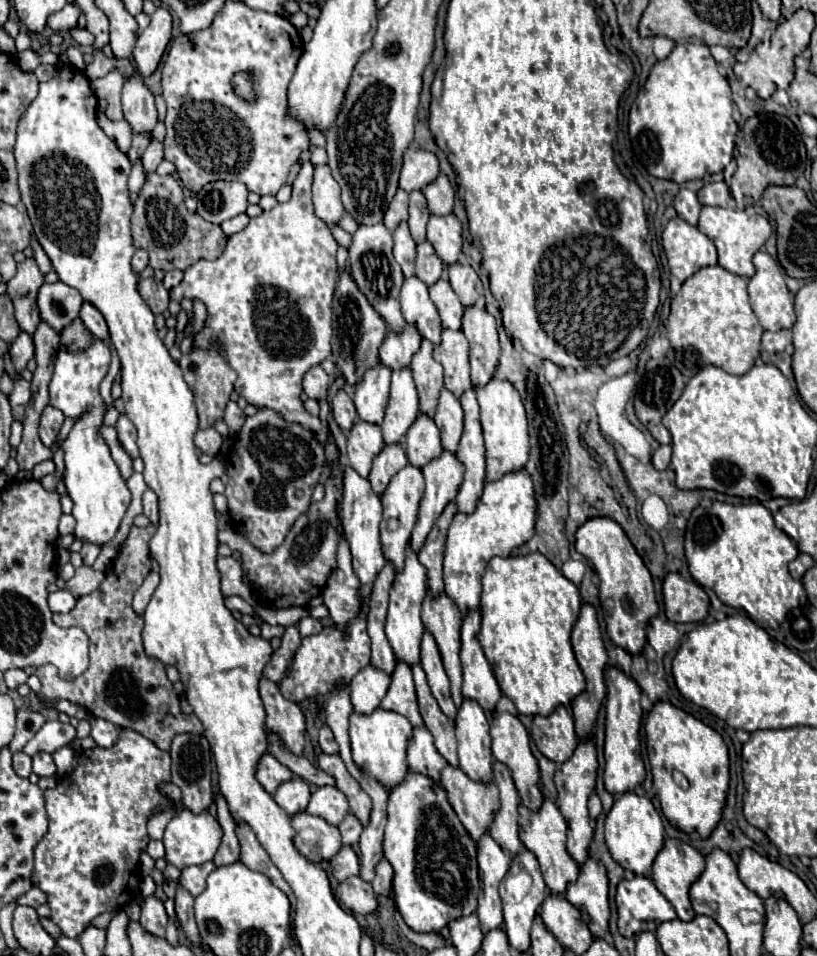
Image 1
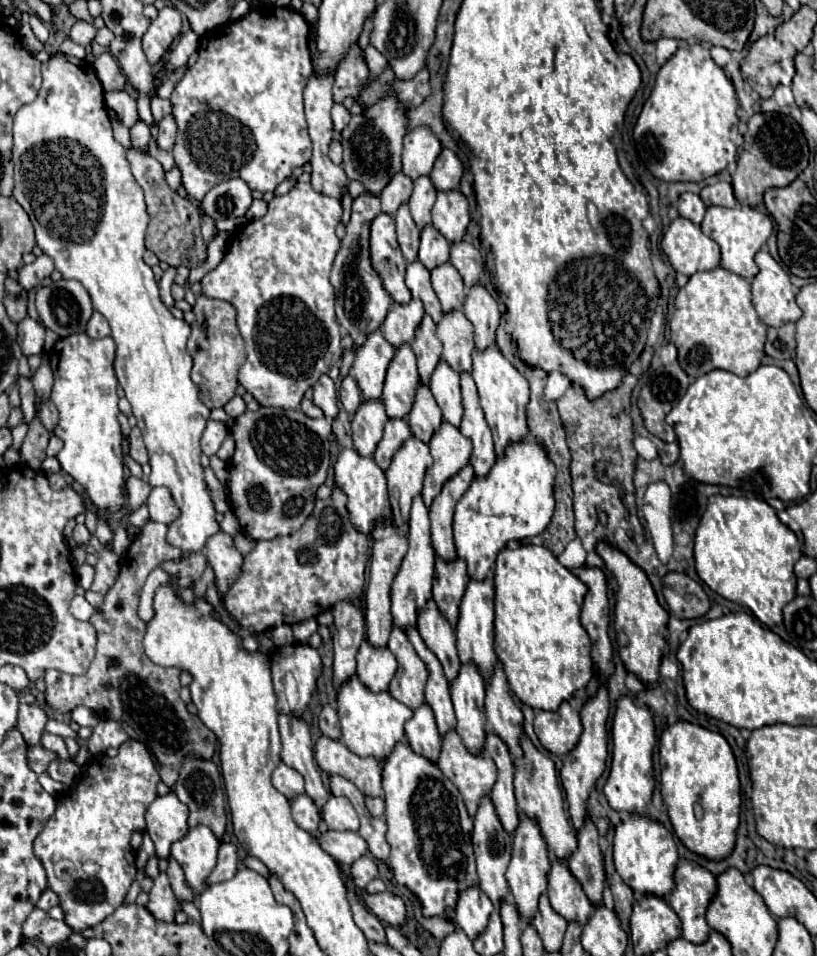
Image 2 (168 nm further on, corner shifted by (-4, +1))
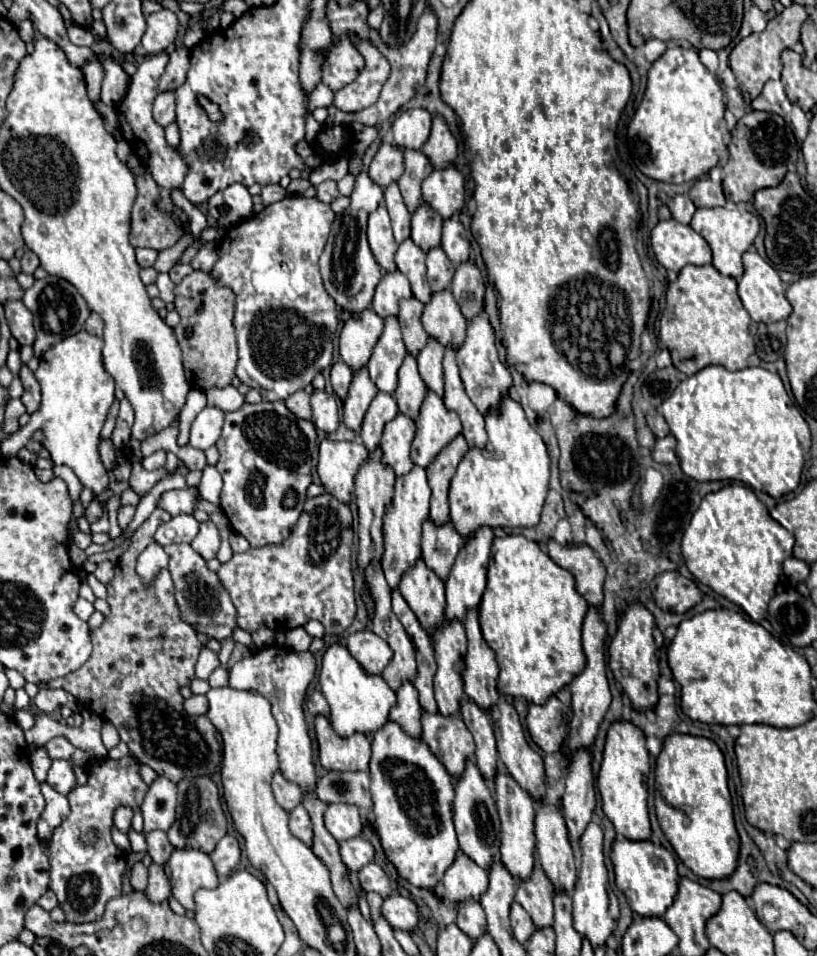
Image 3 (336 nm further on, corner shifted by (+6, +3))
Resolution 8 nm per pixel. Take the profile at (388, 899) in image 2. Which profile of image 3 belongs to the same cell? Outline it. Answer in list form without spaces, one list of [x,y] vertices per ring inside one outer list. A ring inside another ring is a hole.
[[[392,893],[382,901],[382,915],[394,929],[402,931],[412,931],[412,927],[418,923],[416,903],[398,893]]]

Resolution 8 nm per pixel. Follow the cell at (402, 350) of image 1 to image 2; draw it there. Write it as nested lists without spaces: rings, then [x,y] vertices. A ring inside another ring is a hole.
[[[410,299],[408,303],[392,303],[380,329],[394,347],[400,347],[414,339],[414,331],[418,329],[422,315],[424,307],[420,299]]]

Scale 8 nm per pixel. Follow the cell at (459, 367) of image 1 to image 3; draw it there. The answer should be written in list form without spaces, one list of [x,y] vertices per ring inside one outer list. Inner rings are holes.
[[[442,291],[432,295],[432,301],[424,307],[422,325],[426,333],[440,345],[458,351],[458,347],[464,343],[468,321],[462,317],[452,293]]]

